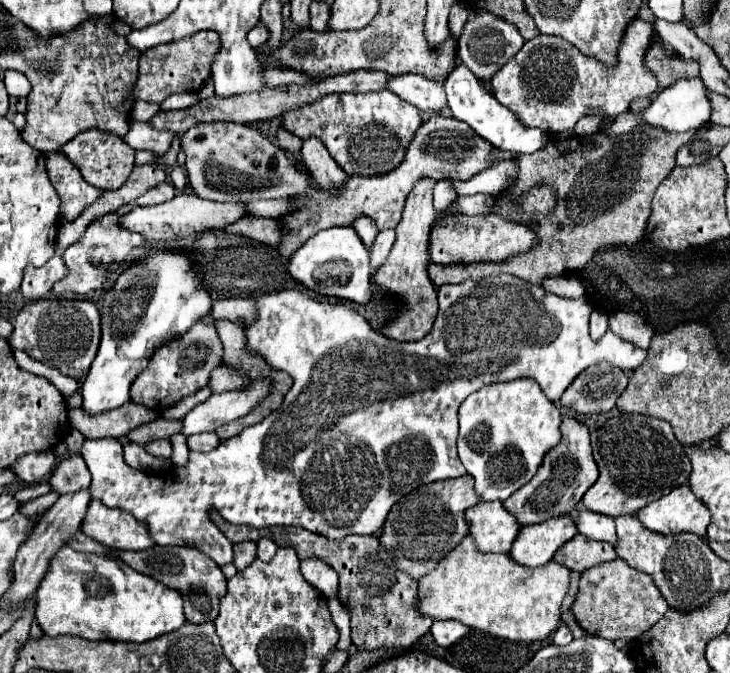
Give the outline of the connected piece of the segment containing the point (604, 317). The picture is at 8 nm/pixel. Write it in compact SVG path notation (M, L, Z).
M594 310L590 316L590 336L594 341L599 340L609 329L609 314Z

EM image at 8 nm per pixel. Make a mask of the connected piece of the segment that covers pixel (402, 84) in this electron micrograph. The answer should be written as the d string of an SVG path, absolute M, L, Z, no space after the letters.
M421 74L393 76L387 88L417 106L421 112L447 112L449 108L445 106L443 82L429 80Z

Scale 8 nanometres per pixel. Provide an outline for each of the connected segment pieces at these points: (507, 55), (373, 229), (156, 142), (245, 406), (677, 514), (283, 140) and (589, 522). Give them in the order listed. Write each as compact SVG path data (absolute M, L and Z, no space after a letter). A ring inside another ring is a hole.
M481 10L481 12L469 14L469 20L467 20L467 24L459 36L457 56L477 78L487 82L501 66L505 66L521 50L523 44L525 44L523 36L519 34L519 30L511 22L499 18L491 12Z
M361 216L361 218L353 220L353 228L355 228L355 232L361 236L363 244L371 250L371 248L373 248L373 242L375 242L375 238L377 238L377 234L379 234L377 224L375 224L375 222L371 222L371 218Z
M131 122L129 126L129 134L125 134L125 142L133 148L133 150L149 150L155 152L157 156L163 156L173 142L175 134L169 130L153 130L153 126L149 126L149 122Z
M257 378L243 390L211 394L205 402L197 404L185 418L183 418L183 436L213 432L219 426L243 418L255 406L259 406L273 390L273 380Z
M689 484L677 486L665 498L651 502L637 512L637 518L653 532L693 532L697 536L705 536L711 522L709 508L689 490Z
M283 128L277 132L277 140L279 140L279 146L281 146L285 152L291 152L291 154L299 152L301 146L303 146L303 140L301 140L301 138L297 138L295 134L291 134L291 132L283 130Z
M581 508L575 516L575 524L583 536L587 536L591 540L609 542L611 546L617 546L617 534L615 534L613 518Z

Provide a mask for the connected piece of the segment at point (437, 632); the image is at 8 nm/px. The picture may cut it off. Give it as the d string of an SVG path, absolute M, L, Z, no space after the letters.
M441 620L441 622L433 622L433 626L431 626L431 634L433 634L435 642L443 648L455 644L463 636L467 636L467 632L469 632L469 628L457 620Z

